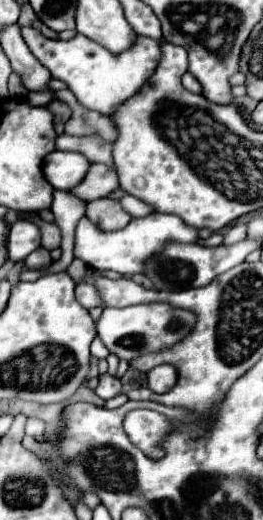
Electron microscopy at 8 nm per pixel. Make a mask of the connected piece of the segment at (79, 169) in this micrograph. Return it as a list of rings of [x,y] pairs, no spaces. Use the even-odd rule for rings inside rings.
[[[52,152],[44,162],[44,176],[56,190],[76,188],[88,174],[90,160],[78,152]]]

